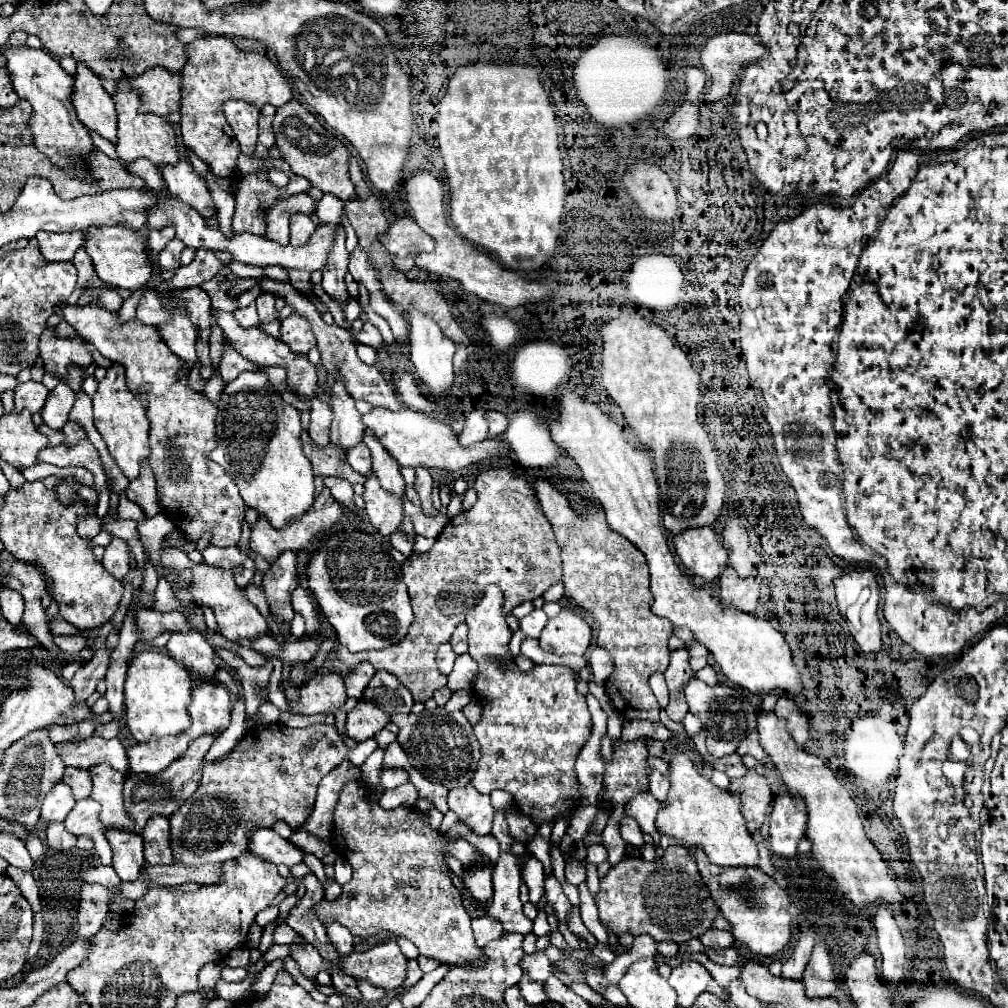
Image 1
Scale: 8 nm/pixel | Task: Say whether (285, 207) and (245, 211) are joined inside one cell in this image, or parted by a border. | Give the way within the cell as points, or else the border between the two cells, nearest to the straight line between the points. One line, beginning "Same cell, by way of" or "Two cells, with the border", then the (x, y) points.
Two cells, with the border (265, 236), (265, 220), (262, 210), (271, 206), (280, 198), (307, 192)

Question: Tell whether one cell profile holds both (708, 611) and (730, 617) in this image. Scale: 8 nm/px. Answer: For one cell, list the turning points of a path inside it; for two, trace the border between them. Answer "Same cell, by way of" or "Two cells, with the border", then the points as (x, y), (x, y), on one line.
Same cell, by way of (719, 618)

